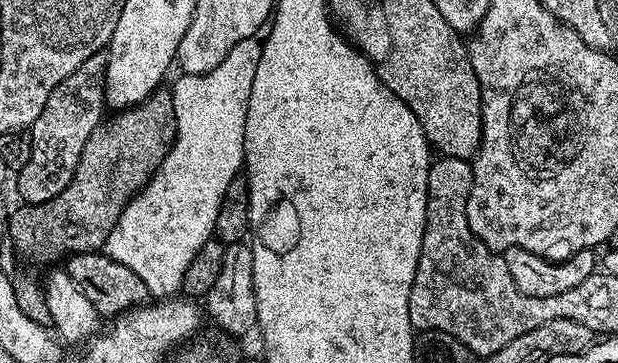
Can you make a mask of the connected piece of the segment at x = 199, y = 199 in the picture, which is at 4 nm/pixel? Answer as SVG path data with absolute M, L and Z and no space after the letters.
M271 21L262 24L255 38L234 44L230 56L218 68L205 74L181 73L180 79L171 83L176 117L174 144L158 172L126 204L103 249L140 277L153 299L168 300L183 291L190 260L216 233L222 196L244 166L246 108L254 88L254 72L258 72L258 60L262 60L261 40L268 37L271 27Z

